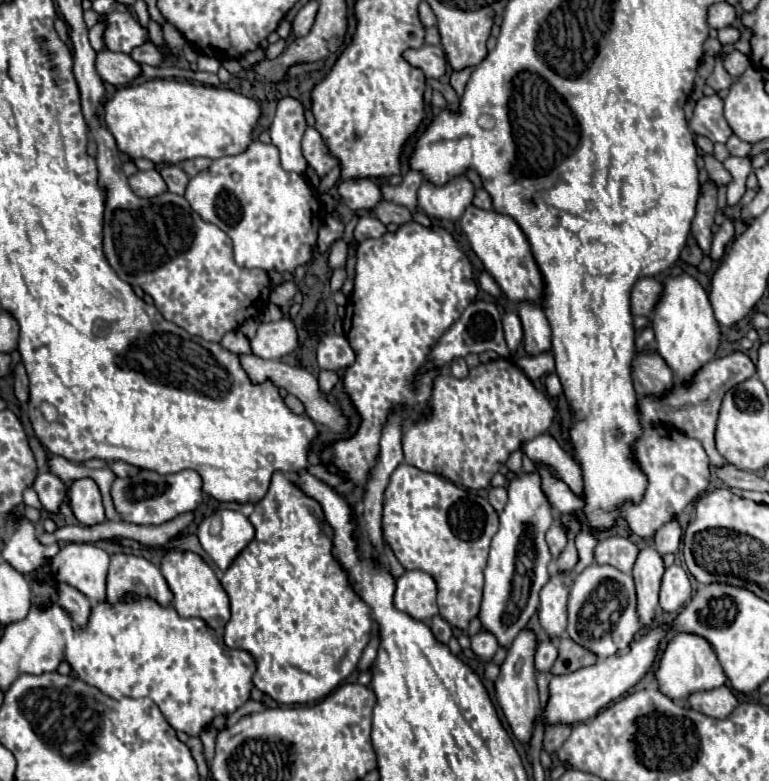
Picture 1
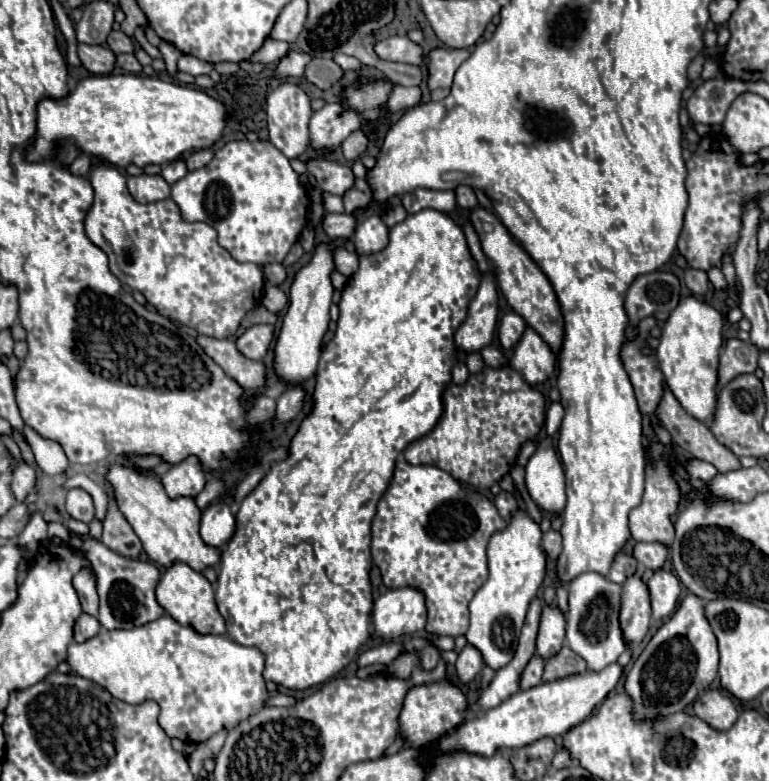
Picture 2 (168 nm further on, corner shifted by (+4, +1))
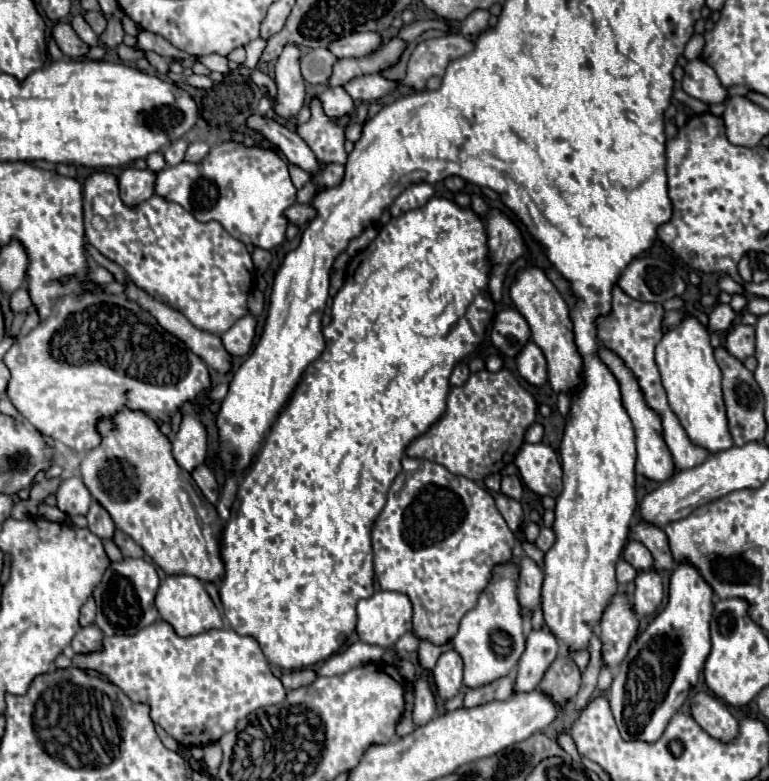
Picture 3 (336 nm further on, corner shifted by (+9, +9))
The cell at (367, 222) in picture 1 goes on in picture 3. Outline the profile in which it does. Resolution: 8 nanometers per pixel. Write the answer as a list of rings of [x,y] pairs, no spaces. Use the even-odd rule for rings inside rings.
[[[296,203],[284,211],[284,217],[288,219],[288,223],[302,227],[304,223],[308,223],[314,217],[314,209],[312,209],[312,205],[298,205]]]

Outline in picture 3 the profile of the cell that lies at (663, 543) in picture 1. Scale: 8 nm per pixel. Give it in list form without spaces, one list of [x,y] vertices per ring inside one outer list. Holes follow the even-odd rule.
[[[634,539],[628,541],[622,559],[626,559],[636,571],[650,571],[652,569],[652,555],[650,555],[650,551],[642,543],[638,543]]]

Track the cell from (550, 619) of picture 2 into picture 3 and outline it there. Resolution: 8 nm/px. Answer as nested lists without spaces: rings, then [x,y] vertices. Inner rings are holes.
[[[546,629],[530,631],[526,639],[526,649],[518,661],[518,671],[514,679],[514,693],[538,689],[546,669],[558,655],[558,639]]]

